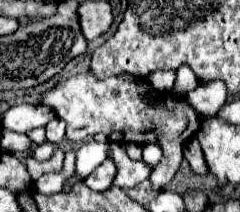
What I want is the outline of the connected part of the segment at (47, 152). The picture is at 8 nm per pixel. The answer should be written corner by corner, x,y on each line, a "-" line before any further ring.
46,141
42,145
38,145
34,148
34,158
39,161
49,159
55,152
55,145

